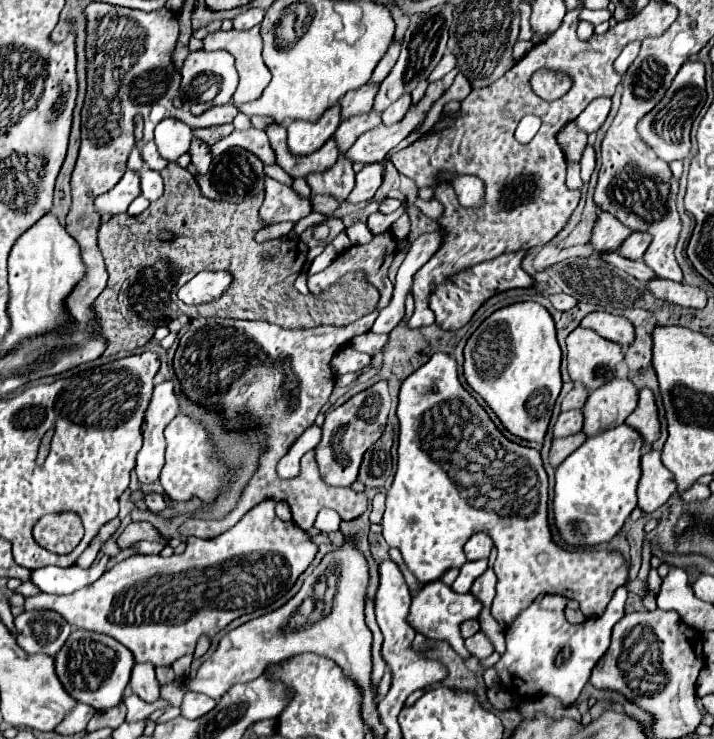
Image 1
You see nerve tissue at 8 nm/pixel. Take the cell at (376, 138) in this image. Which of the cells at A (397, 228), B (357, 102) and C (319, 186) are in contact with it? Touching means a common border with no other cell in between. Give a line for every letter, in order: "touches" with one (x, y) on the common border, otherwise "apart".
A: apart
B: apart
C: touches (346, 158)

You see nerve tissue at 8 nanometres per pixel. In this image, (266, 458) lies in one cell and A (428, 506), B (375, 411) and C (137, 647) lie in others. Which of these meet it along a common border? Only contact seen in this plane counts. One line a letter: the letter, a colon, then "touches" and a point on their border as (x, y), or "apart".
A: apart
B: touches (322, 477)
C: touches (235, 524)

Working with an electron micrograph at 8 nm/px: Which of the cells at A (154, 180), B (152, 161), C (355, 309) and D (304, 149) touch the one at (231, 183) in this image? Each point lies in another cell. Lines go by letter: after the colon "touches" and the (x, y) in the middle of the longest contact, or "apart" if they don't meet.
A: apart
B: apart
C: touches (224, 200)
D: apart

